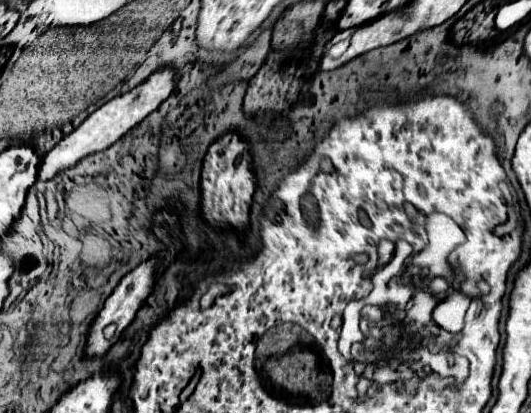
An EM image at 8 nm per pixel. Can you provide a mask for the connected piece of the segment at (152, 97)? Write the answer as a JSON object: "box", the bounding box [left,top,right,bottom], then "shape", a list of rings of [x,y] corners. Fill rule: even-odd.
{"box":[39,69,175,181],"shape":[[[161,69],[157,73],[153,73],[145,83],[141,83],[139,87],[107,101],[105,105],[101,105],[95,113],[91,113],[73,133],[65,135],[41,161],[39,167],[39,177],[41,181],[49,181],[51,177],[57,177],[61,171],[75,167],[83,157],[99,153],[109,149],[115,141],[119,141],[129,129],[133,129],[137,123],[141,123],[151,111],[155,111],[173,91],[175,87],[175,73],[171,69]]]}

